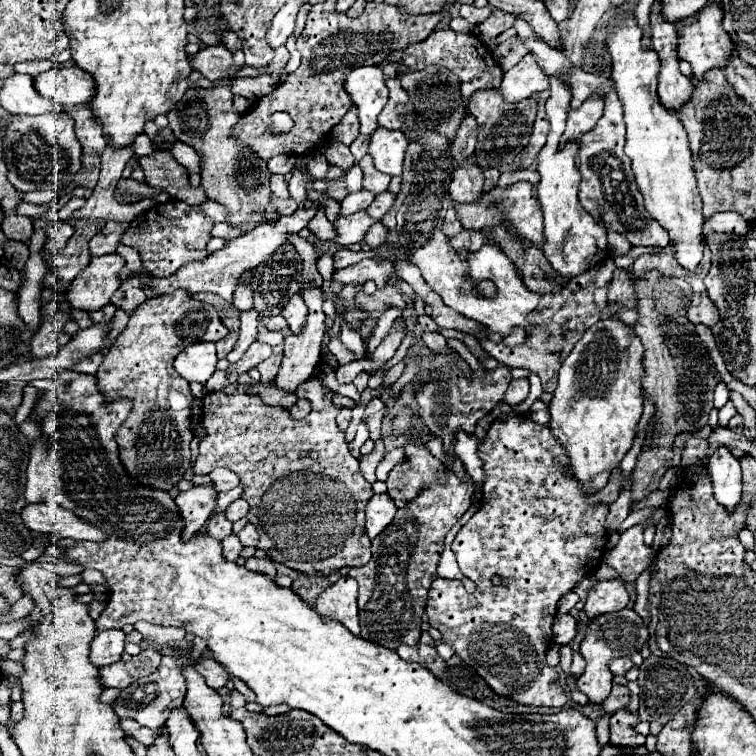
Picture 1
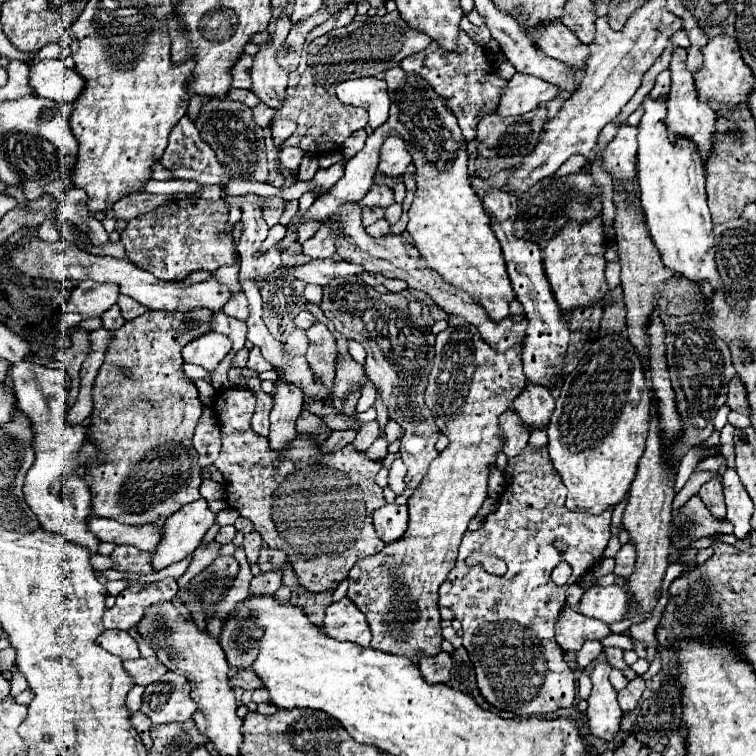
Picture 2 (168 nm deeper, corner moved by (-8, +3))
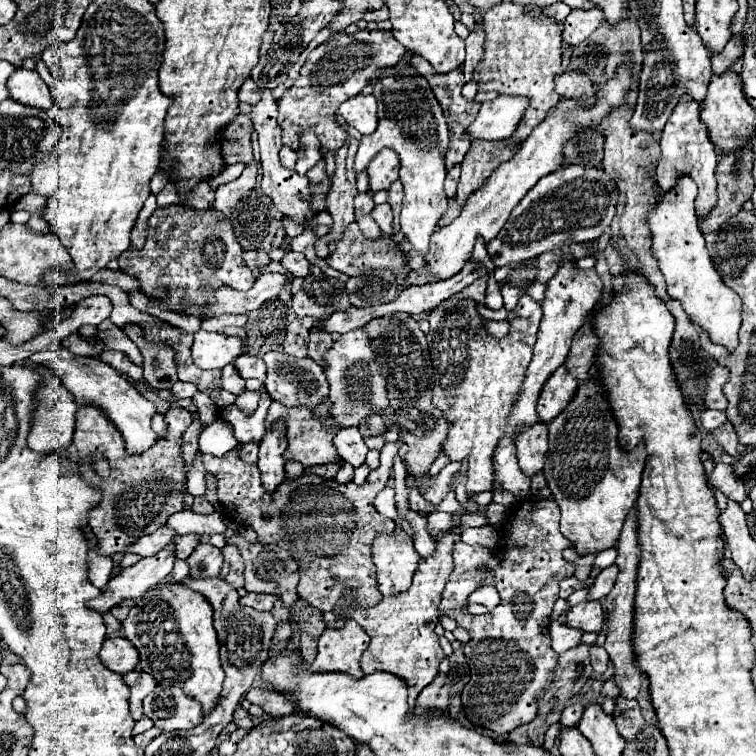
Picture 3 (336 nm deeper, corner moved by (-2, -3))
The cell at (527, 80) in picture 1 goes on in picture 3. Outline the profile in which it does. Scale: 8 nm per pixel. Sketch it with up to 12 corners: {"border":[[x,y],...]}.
{"border":[[497,96],[481,104],[473,140],[503,140],[517,130],[529,100]]}

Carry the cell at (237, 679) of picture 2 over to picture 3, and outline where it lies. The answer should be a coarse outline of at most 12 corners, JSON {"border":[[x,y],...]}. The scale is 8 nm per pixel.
{"border":[[251,688],[245,698],[273,718],[295,712],[279,692]]}

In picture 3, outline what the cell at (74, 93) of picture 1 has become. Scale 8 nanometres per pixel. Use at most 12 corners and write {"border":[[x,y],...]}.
{"border":[[37,70],[9,76],[11,98],[33,108],[55,106]]}

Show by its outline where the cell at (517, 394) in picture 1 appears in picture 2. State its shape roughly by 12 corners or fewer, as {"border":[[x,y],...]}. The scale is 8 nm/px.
{"border":[[527,388],[513,410],[529,432],[547,428],[555,398],[547,388]]}

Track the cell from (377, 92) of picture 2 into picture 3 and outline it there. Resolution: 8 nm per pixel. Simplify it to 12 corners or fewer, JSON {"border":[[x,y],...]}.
{"border":[[357,94],[337,114],[361,134],[377,128],[377,100]]}

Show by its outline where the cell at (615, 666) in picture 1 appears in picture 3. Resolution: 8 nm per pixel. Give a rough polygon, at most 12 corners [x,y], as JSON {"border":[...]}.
{"border":[[591,646],[591,666],[603,674],[609,666],[605,648]]}

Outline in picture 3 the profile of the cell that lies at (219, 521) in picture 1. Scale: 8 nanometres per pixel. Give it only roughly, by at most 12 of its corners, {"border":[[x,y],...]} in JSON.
{"border":[[199,544],[191,560],[191,576],[219,576],[223,552]]}

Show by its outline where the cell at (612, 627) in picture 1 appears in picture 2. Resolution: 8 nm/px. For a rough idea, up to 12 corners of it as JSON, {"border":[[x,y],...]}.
{"border":[[595,664],[585,712],[591,734],[615,740],[623,710],[609,682],[611,666]]}

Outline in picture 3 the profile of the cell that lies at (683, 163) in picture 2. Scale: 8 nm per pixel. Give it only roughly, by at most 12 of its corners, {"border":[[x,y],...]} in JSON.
{"border":[[655,182],[651,252],[689,318],[733,350],[741,298],[711,264],[695,182]]}

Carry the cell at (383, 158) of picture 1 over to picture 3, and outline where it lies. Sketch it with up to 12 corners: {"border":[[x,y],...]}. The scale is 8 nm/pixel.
{"border":[[381,150],[367,168],[371,190],[399,178],[399,156]]}

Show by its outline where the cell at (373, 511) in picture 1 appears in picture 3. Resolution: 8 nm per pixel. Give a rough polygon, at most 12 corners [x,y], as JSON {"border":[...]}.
{"border":[[405,530],[373,540],[379,592],[407,590],[419,558]]}

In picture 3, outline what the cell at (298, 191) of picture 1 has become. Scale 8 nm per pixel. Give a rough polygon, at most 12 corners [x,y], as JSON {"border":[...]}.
{"border":[[301,136],[301,152],[295,172],[305,176],[321,160],[317,136]]}

